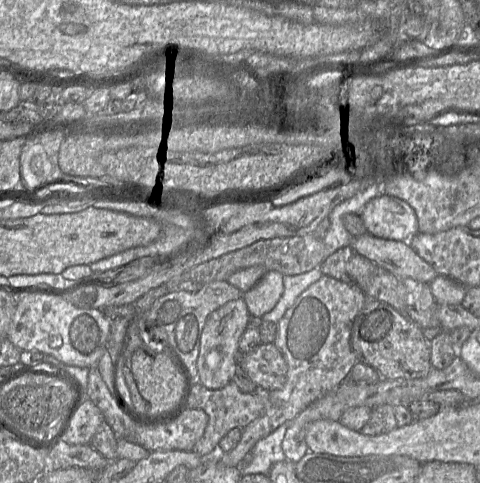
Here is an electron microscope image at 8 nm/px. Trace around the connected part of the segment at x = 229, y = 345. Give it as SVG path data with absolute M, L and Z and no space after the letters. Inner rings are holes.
M242 297L227 302L207 317L201 333L197 358L198 382L207 389L219 390L230 383L234 373L236 353L239 350L239 340L248 327L249 318L248 307Z

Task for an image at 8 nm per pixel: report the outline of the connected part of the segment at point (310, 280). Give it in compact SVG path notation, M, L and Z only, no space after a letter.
M319 268L294 276L283 275L283 294L276 306L262 317L263 321L278 323L297 297L322 276Z

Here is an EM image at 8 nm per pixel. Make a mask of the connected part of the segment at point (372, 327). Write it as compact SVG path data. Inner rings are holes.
M368 299L356 316L351 333L351 347L358 361L373 367L384 379L418 379L426 376L432 369L431 340L424 336L422 328L405 313L376 299Z

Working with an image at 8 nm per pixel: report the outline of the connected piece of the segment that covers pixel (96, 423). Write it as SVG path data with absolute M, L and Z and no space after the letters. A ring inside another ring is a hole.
M85 398L70 420L62 440L71 445L88 445L103 422L101 411Z

